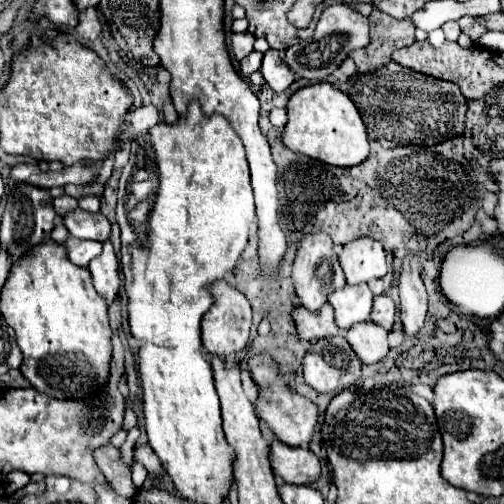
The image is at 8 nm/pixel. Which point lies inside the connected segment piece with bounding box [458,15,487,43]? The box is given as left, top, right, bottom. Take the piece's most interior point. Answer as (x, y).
(468, 25)

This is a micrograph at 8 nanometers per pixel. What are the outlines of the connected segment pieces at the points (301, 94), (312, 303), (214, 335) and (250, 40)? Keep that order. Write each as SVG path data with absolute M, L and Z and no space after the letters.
M328 82L300 88L288 102L288 122L282 140L292 152L300 152L330 166L358 166L370 154L366 126L352 100Z
M314 232L314 234L306 234L300 240L296 260L292 266L292 280L294 280L294 288L296 288L296 296L298 296L300 304L312 312L316 312L318 308L322 308L322 304L328 302L330 292L346 286L344 272L338 264L334 250L332 250L332 240L328 234Z
M224 280L216 282L212 286L212 292L214 292L216 302L202 318L202 344L210 356L228 360L230 356L234 356L246 348L248 336L250 336L250 326L252 326L252 308L250 308L248 298Z
M242 32L242 34L232 34L232 50L234 50L234 56L236 60L242 60L246 58L254 48L254 36L250 32Z

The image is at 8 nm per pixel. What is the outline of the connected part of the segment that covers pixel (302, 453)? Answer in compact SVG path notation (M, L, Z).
M278 440L272 442L272 468L284 482L296 486L312 486L322 474L320 460L314 452L290 448Z

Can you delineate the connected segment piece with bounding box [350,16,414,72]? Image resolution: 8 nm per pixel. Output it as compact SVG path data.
M384 16L382 20L370 22L372 42L368 48L350 52L350 58L356 62L360 72L370 72L386 66L392 58L392 52L398 48L406 48L414 44L414 26L406 20L396 20L392 16Z

